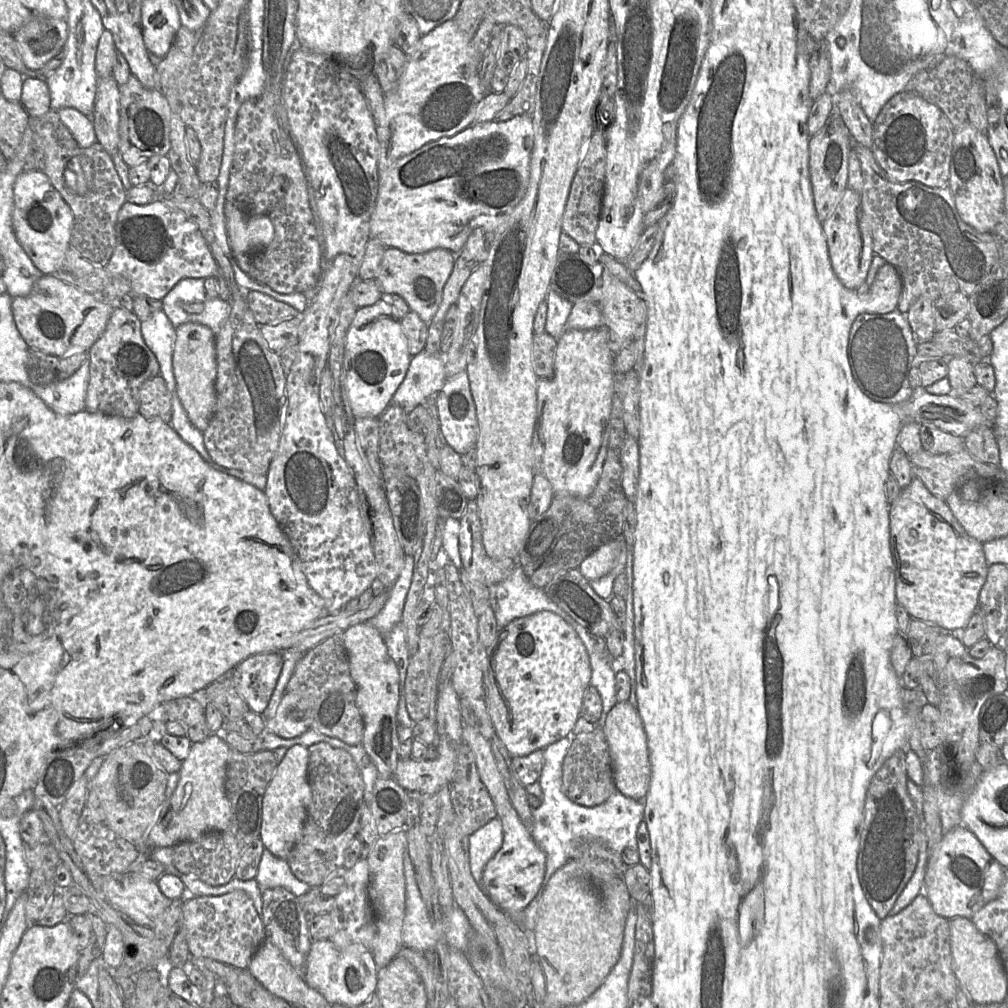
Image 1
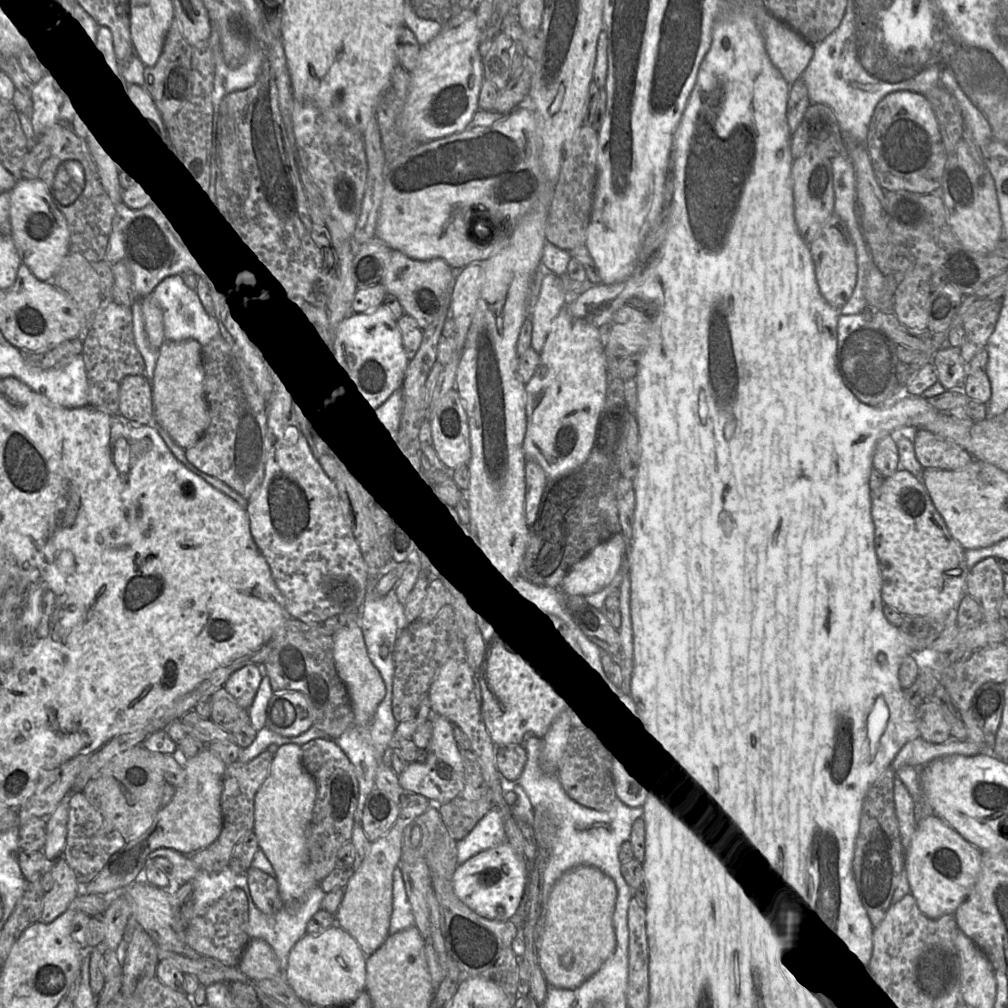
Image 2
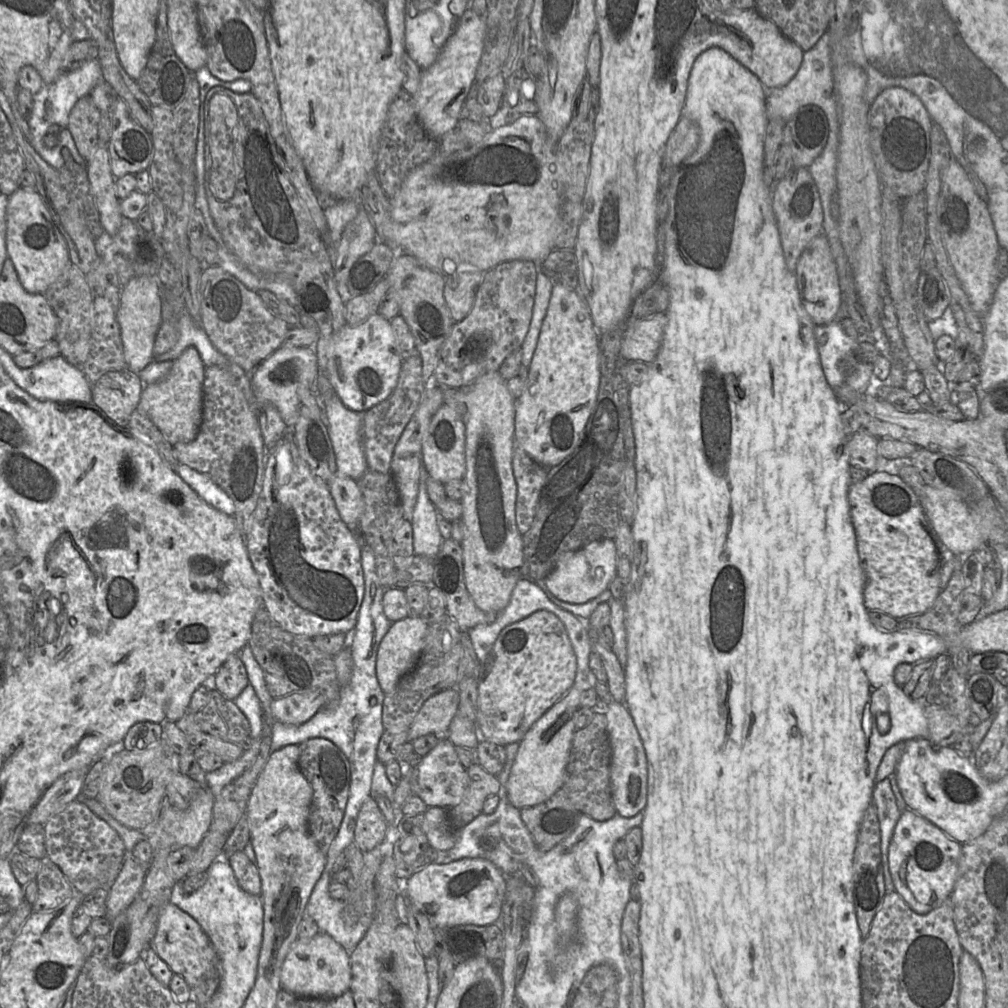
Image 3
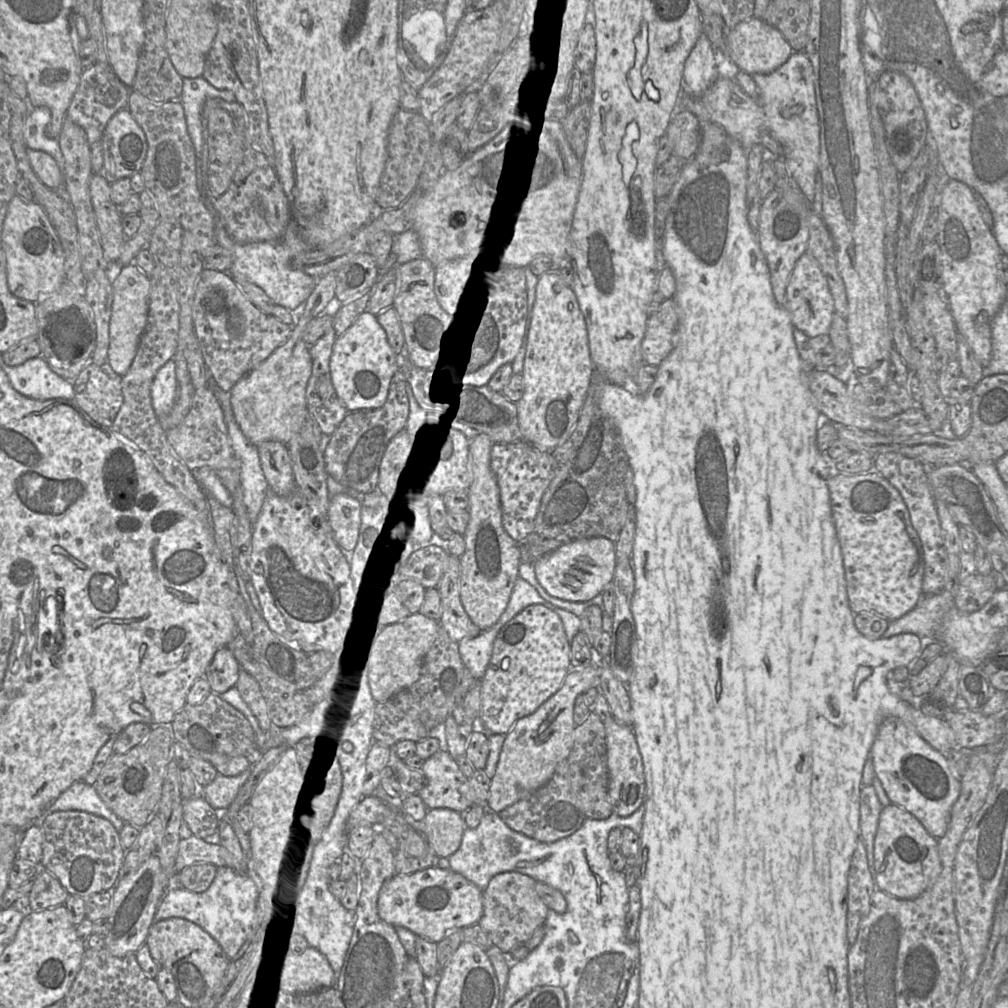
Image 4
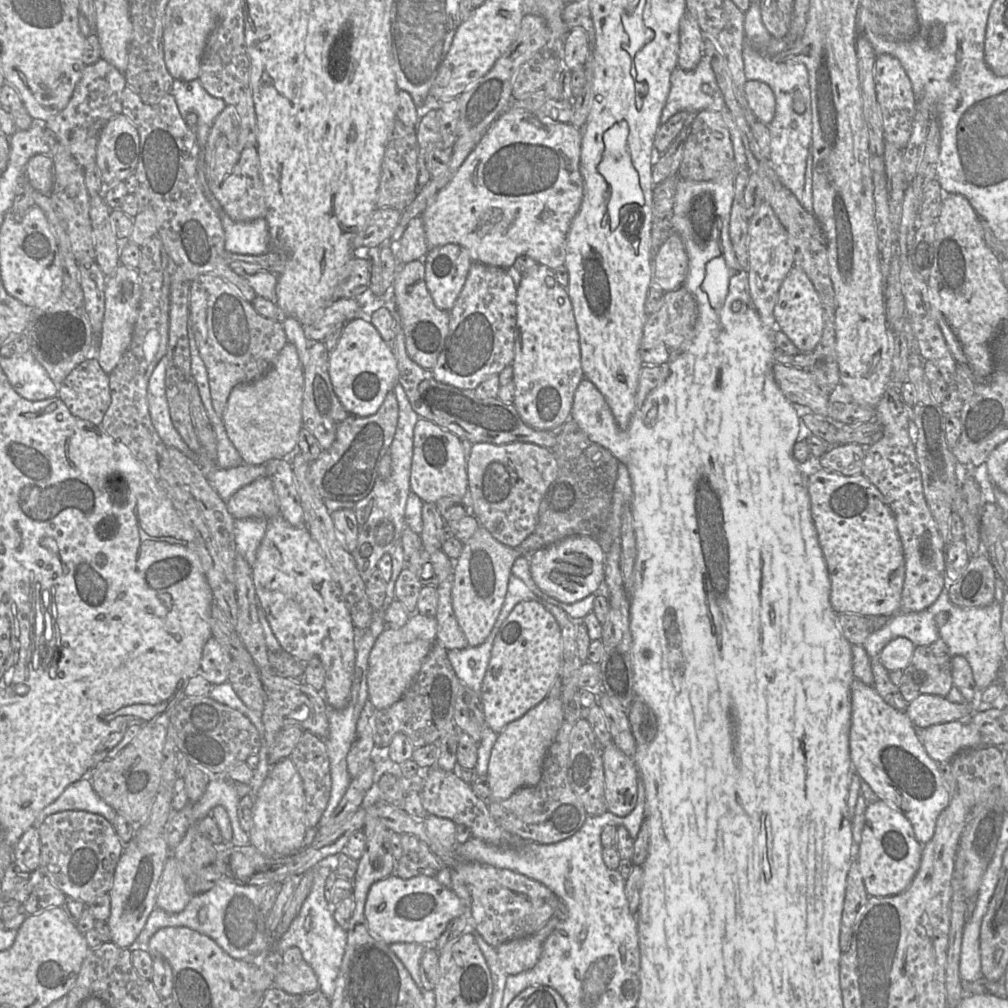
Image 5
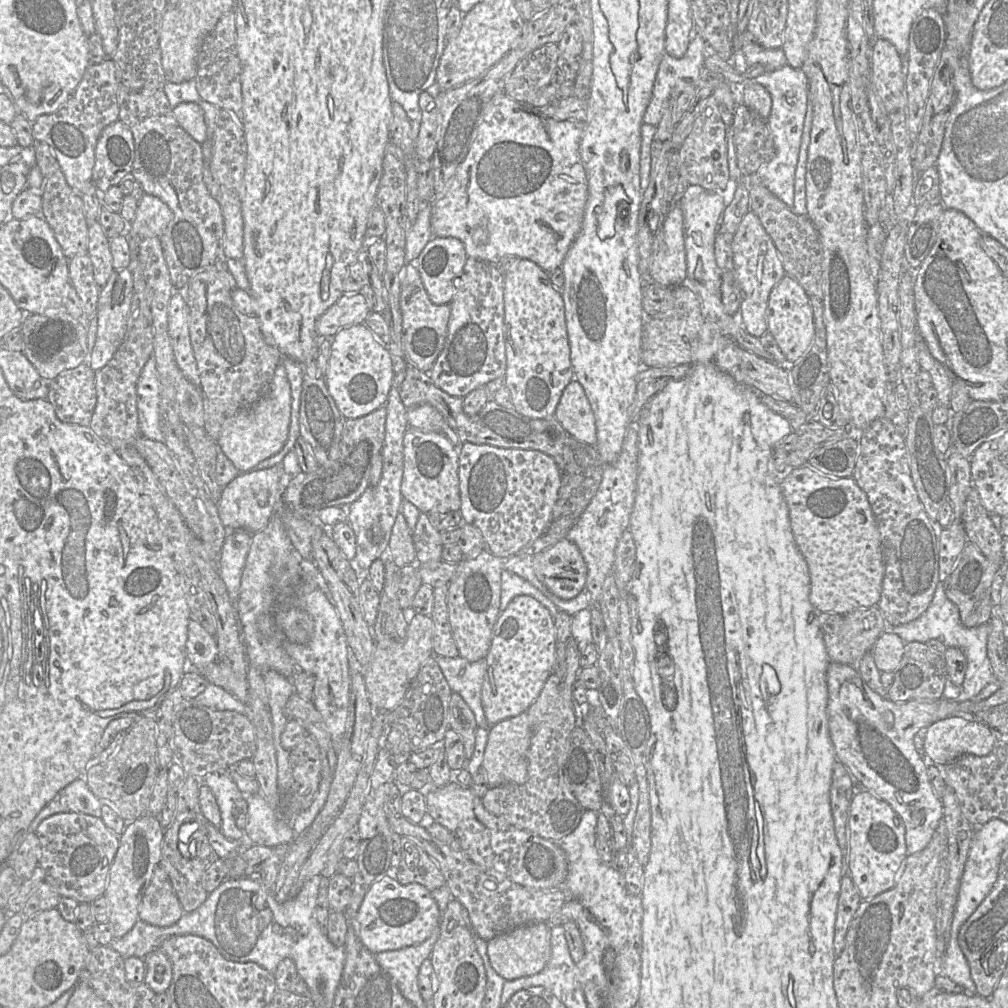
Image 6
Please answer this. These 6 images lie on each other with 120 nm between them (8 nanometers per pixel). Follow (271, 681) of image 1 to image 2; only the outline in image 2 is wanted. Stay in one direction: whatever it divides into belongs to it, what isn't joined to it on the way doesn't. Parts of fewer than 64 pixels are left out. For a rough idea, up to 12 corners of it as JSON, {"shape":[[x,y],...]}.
{"shape":[[262,666],[234,671],[223,687],[241,707],[254,701]]}

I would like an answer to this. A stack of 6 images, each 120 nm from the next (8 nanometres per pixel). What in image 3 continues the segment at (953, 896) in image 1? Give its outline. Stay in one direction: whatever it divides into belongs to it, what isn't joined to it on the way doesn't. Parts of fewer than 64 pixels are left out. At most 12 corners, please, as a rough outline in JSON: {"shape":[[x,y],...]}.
{"shape":[[905,809],[888,872],[918,914],[950,900],[962,844]]}

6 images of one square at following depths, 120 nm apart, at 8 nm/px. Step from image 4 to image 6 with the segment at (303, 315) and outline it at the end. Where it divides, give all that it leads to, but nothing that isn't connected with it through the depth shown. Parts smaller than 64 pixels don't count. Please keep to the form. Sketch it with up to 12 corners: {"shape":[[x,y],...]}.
{"shape":[[282,361],[267,394],[228,418],[217,440],[242,473],[288,437],[291,389]]}

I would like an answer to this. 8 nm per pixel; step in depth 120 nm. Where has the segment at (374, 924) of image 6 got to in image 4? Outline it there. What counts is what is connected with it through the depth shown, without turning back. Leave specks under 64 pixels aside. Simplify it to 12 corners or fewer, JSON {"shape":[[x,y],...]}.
{"shape":[[451,869],[395,874],[378,914],[438,944],[478,924],[478,886]]}

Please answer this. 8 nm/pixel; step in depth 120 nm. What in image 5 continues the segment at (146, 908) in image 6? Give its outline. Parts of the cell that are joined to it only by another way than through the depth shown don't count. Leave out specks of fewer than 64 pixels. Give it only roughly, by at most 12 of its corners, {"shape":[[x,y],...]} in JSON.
{"shape":[[171,854],[159,882],[156,907],[179,913],[191,897]]}

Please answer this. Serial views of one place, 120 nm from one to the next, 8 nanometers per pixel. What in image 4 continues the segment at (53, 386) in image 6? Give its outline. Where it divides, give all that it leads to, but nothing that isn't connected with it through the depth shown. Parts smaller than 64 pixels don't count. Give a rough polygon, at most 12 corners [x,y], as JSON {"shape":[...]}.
{"shape":[[89,363],[73,383],[74,401],[112,427],[123,404],[122,377]]}

